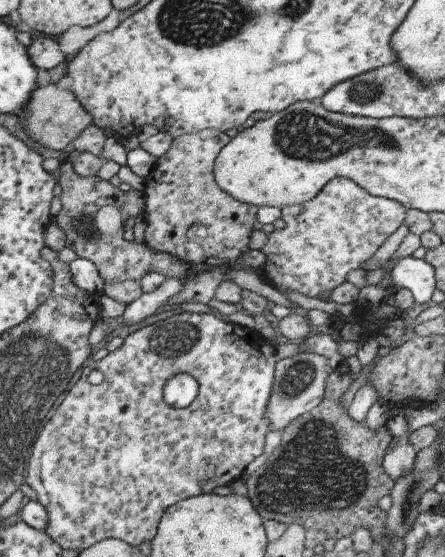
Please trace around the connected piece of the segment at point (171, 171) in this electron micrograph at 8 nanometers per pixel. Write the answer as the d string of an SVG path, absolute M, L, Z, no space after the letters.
M214 129L175 137L172 148L159 160L158 167L144 179L146 187L143 194L146 198L146 208L143 216L147 224L145 246L176 255L190 263L193 268L197 268L199 273L217 267L227 269L230 265L237 264L237 260L247 252L247 249L253 249L250 240L255 232L255 222L258 222L258 207L235 199L219 187L215 177L219 154L231 140L225 132Z

